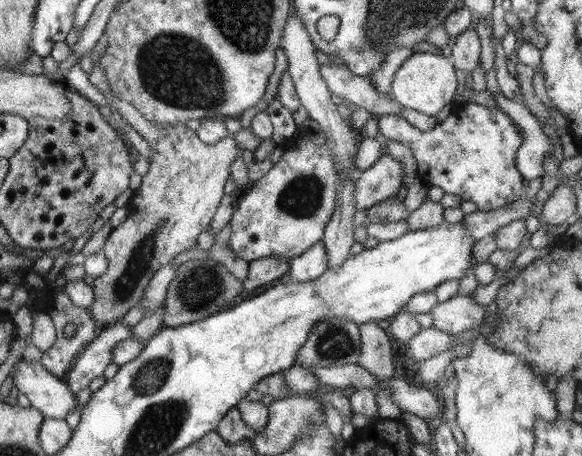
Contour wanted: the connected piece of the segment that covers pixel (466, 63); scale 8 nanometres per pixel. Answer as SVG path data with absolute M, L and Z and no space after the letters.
M475 27L463 31L456 37L455 45L448 51L452 64L466 74L471 73L479 62L480 41Z

